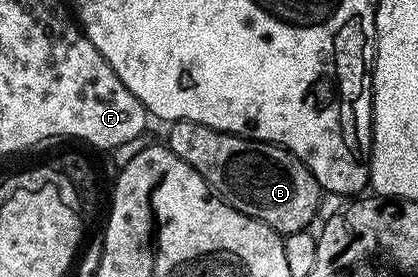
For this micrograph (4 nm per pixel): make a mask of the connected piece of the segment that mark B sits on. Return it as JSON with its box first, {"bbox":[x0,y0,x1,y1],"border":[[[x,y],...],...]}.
{"bbox":[165,120,321,234],"border":[[[177,120],[170,125],[171,128],[167,132],[167,140],[165,139],[166,147],[170,148],[173,154],[177,154],[177,158],[184,160],[189,166],[193,166],[193,170],[197,170],[197,174],[201,174],[201,178],[205,178],[205,182],[211,188],[211,191],[222,196],[226,204],[232,204],[241,214],[252,216],[254,220],[260,220],[262,224],[267,224],[272,230],[280,234],[289,232],[302,232],[312,227],[311,223],[316,223],[319,214],[319,201],[321,189],[319,184],[313,178],[311,171],[294,156],[293,153],[287,151],[286,148],[279,147],[278,144],[270,144],[269,142],[261,142],[260,140],[250,140],[248,136],[235,136],[231,132],[219,132],[215,128],[210,128],[204,124],[198,124],[192,120]]]}

